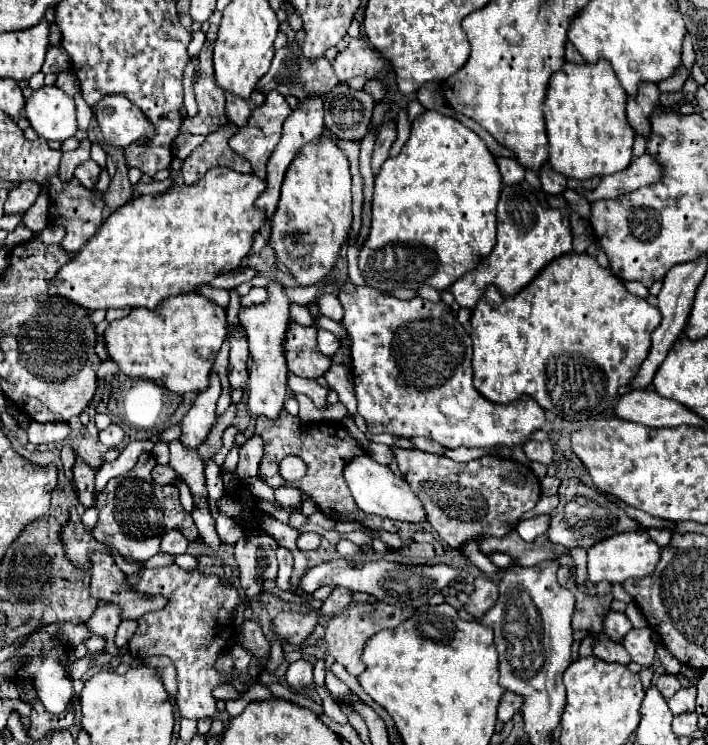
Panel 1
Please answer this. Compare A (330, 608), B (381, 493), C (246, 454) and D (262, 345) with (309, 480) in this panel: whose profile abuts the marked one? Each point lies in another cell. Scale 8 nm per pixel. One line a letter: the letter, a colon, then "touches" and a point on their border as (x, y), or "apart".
A: apart
B: touches (353, 496)
C: touches (262, 451)
D: touches (269, 417)

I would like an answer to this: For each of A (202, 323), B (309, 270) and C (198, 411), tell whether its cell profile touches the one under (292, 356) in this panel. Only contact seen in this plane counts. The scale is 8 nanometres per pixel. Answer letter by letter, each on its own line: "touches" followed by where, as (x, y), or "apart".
A: apart
B: apart
C: apart

